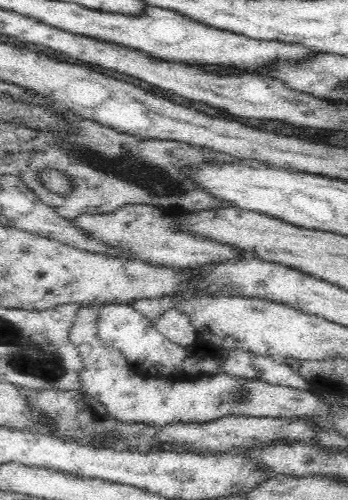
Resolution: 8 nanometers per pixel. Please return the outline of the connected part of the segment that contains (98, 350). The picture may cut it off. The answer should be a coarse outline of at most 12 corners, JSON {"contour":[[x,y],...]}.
{"contour":[[94,306],[68,339],[81,390],[122,423],[326,414],[310,391],[211,372],[143,377],[96,335]]}

